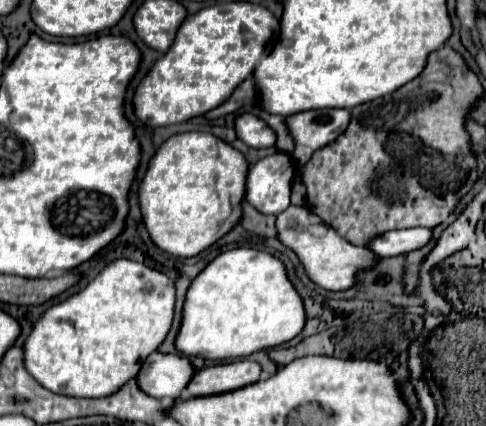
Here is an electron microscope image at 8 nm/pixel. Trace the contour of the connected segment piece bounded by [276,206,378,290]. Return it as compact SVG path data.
M290 206L282 214L278 214L276 232L278 232L278 240L298 256L308 278L314 284L322 286L324 290L352 288L356 272L362 268L374 266L374 262L378 260L370 250L360 248L360 246L352 246L350 242L342 240L342 236L338 236L330 226L326 226L306 206Z

